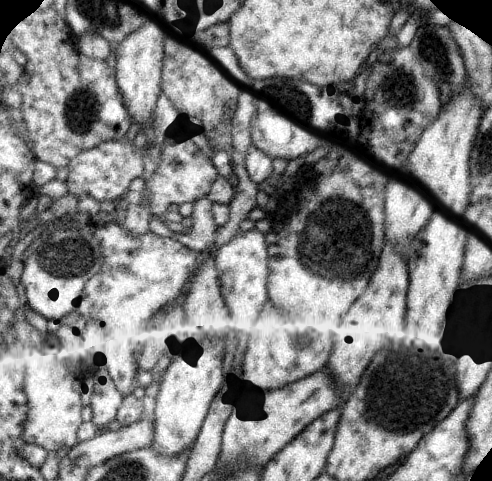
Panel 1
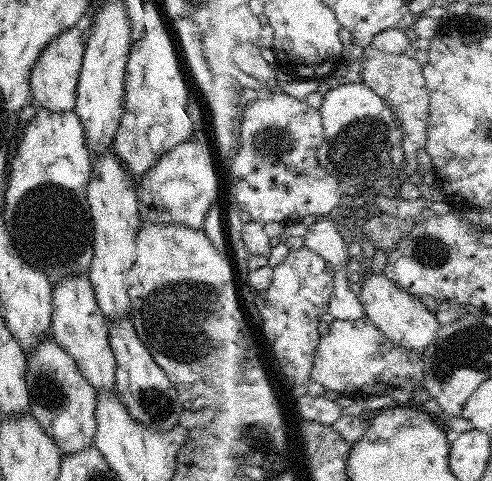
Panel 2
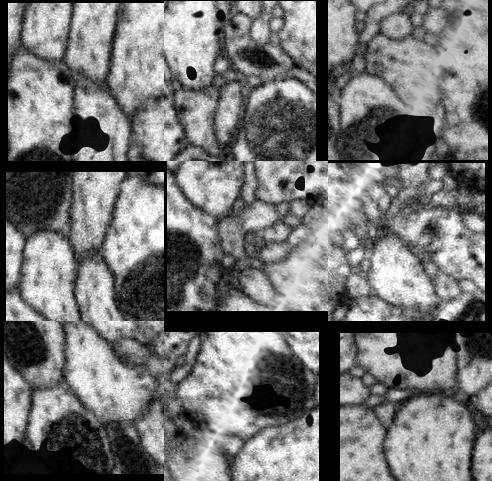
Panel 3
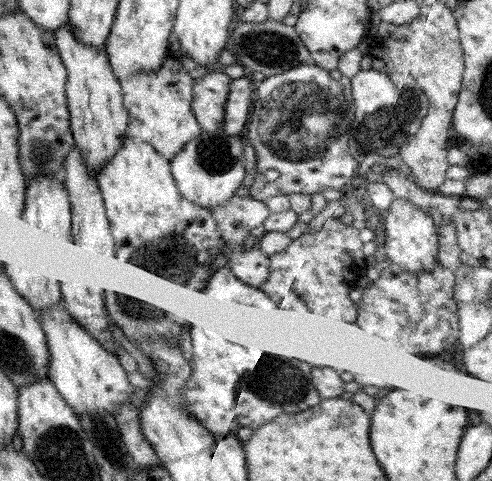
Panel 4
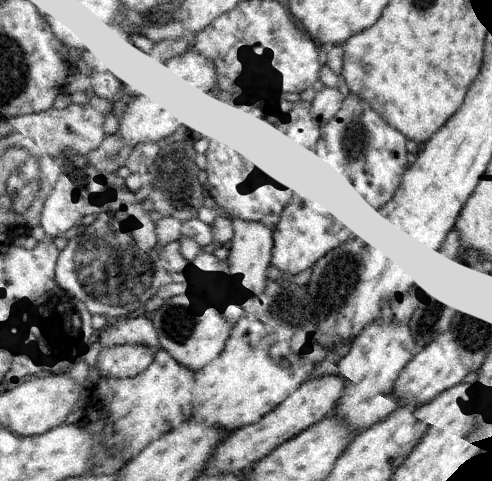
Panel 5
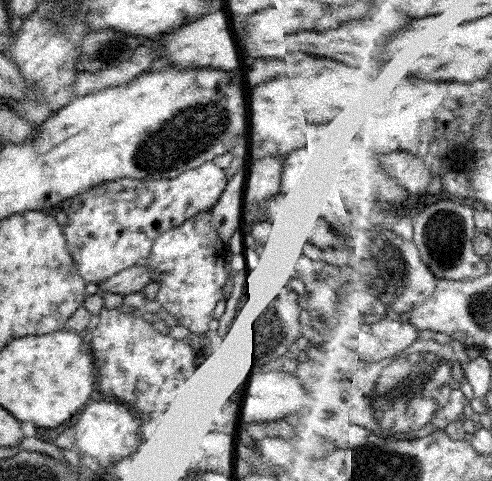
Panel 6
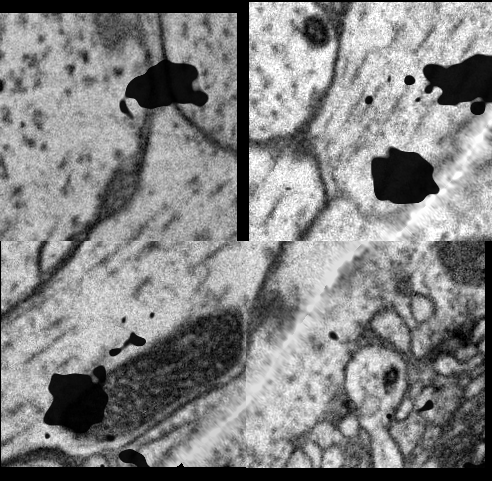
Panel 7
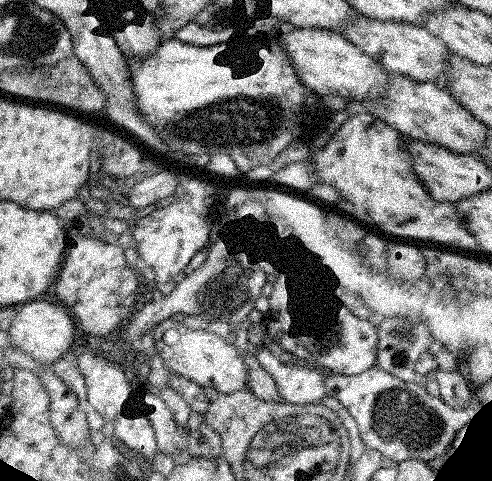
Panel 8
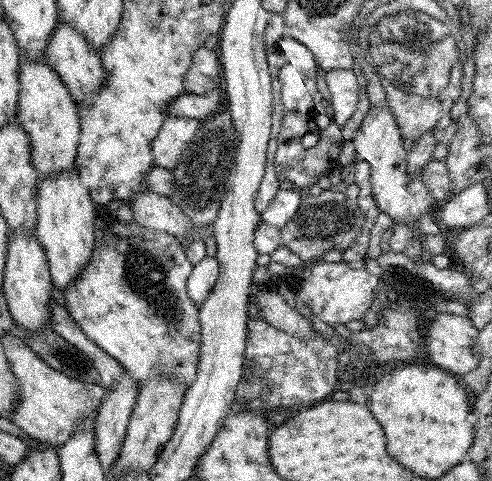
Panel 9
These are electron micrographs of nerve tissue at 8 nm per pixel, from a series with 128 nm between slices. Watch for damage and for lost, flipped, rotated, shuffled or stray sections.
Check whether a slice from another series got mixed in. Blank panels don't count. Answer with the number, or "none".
7

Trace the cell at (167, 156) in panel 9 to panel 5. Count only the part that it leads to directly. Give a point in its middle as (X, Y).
(189, 328)

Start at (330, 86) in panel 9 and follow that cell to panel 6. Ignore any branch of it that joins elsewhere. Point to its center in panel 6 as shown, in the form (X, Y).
(369, 342)

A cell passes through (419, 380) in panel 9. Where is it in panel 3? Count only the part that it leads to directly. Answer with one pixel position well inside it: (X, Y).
(428, 448)

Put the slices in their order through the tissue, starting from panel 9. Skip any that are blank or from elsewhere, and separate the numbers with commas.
9, 8, 6, 5, 4, 3, 2, 1

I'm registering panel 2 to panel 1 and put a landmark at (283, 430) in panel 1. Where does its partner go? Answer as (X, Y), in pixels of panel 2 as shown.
(130, 139)

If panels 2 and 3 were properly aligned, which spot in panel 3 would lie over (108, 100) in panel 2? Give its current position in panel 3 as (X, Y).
(95, 66)

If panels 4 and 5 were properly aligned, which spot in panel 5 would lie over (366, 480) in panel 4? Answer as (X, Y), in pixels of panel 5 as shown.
(412, 9)

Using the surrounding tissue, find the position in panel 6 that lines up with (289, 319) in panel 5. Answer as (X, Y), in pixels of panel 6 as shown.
(237, 130)

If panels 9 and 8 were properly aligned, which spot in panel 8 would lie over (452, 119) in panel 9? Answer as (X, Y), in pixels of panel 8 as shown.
(216, 453)

